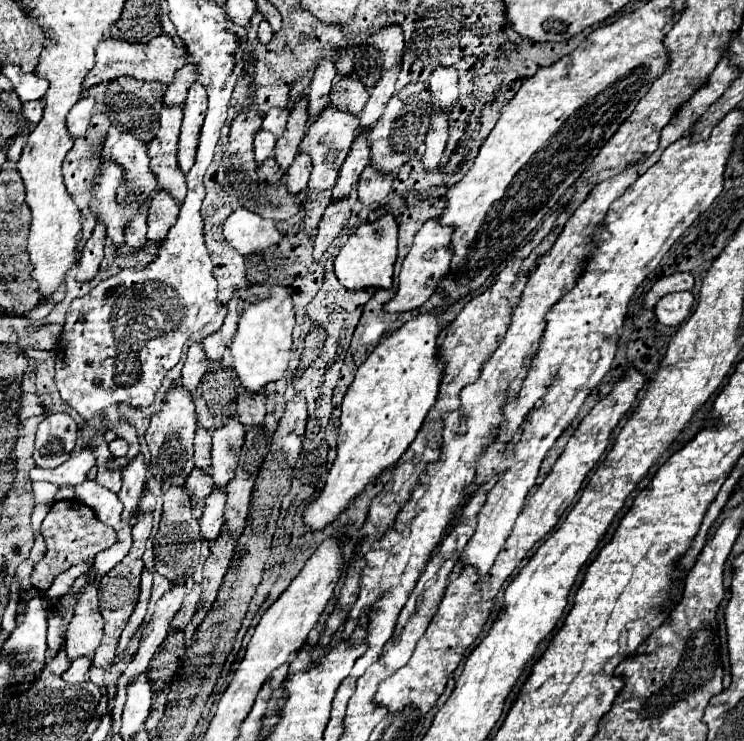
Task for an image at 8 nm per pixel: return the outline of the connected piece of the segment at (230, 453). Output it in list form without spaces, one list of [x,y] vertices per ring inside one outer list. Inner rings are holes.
[[[230,422],[218,430],[212,430],[212,462],[210,472],[214,488],[226,488],[234,478],[234,468],[238,466],[240,448],[244,444],[244,426],[240,422]]]

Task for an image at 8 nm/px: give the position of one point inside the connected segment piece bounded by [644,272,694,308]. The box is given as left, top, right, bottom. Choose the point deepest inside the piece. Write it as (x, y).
(680, 281)

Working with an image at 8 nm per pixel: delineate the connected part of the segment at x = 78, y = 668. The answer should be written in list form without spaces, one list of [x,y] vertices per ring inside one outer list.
[[[80,656],[76,660],[72,660],[70,668],[62,674],[62,678],[68,682],[68,684],[80,684],[86,680],[86,674],[90,670],[90,658],[88,656]]]

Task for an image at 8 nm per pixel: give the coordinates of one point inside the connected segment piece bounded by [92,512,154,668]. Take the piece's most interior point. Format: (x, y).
(118, 591)

